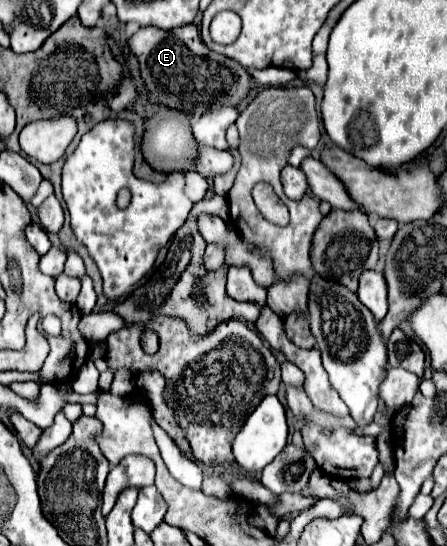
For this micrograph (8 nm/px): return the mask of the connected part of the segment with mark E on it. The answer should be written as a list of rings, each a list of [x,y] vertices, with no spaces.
[[[186,24],[174,30],[162,30],[152,26],[140,28],[128,44],[140,62],[142,78],[154,98],[186,114],[204,112],[222,104],[238,106],[252,84],[246,68],[206,48],[206,44],[200,40],[196,24]]]

